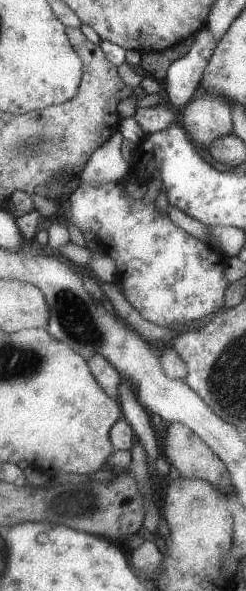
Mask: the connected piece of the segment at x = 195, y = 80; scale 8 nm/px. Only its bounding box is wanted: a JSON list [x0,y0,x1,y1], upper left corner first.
[167,28,219,113]

